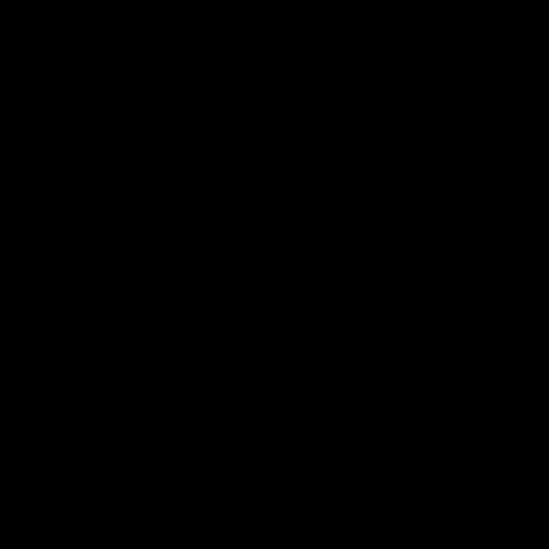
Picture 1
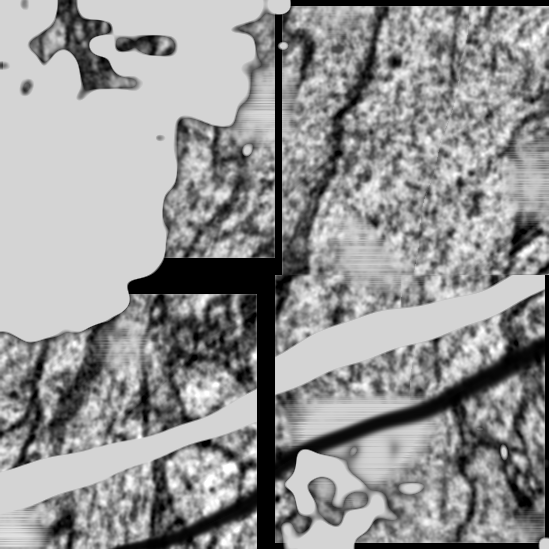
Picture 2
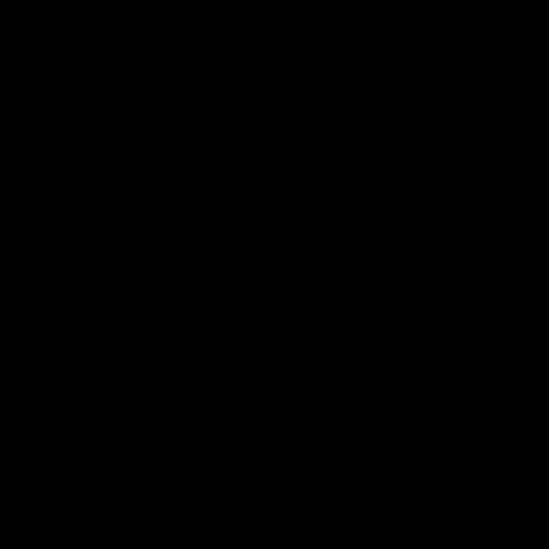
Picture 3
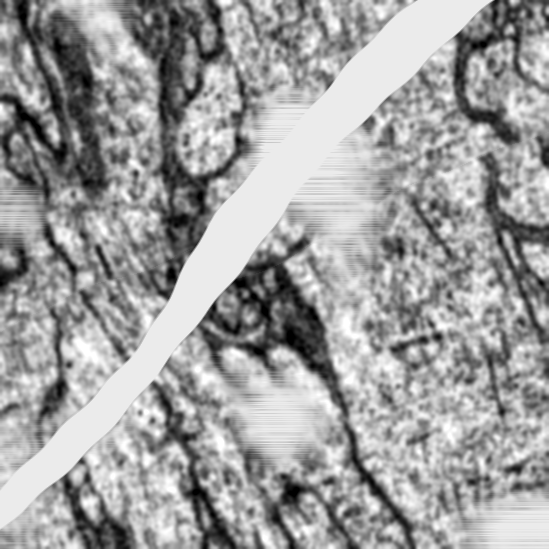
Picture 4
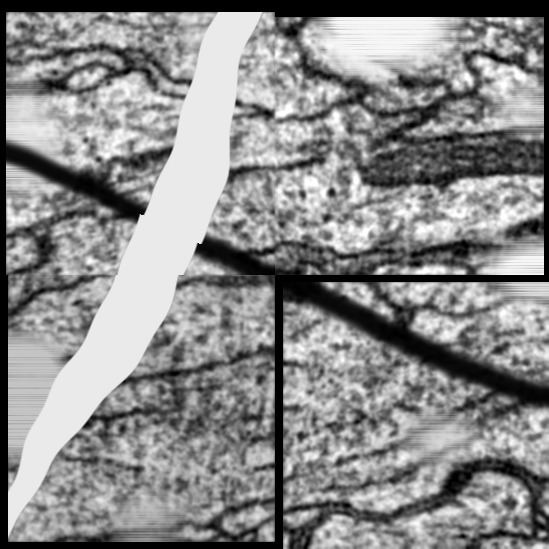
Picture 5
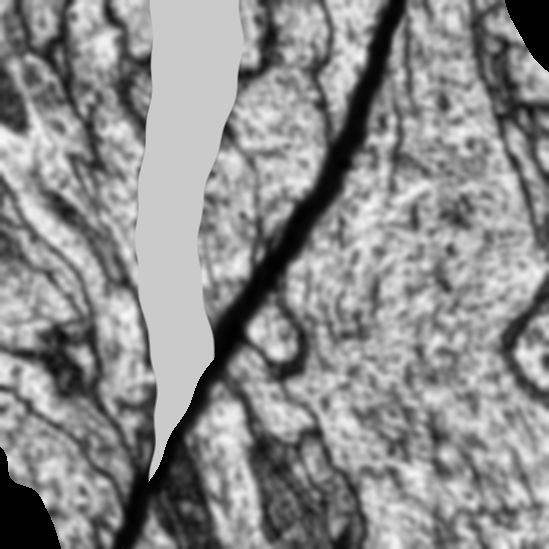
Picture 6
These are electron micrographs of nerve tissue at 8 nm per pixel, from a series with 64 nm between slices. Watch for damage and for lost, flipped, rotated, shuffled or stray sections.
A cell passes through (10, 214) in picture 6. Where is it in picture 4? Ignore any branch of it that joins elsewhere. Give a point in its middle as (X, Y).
(91, 507)

